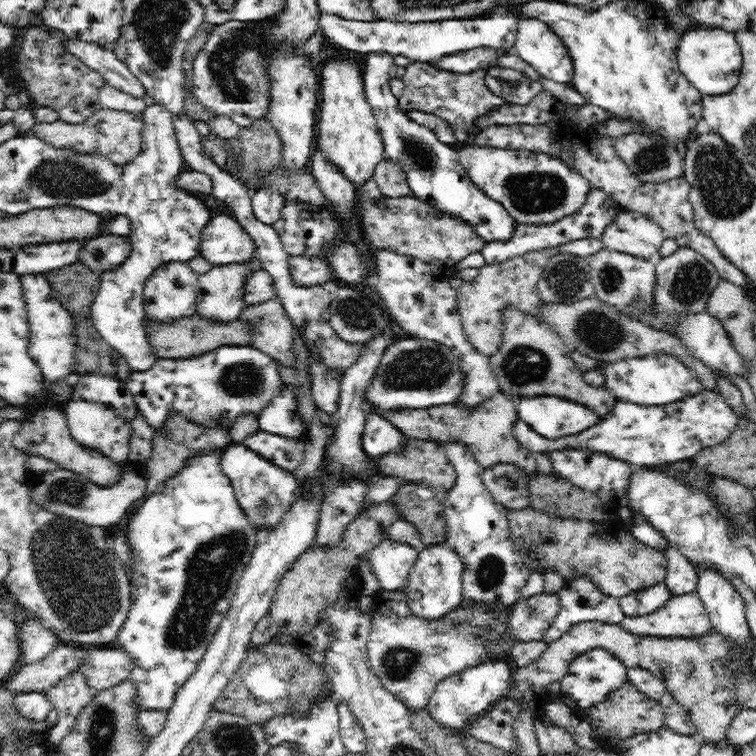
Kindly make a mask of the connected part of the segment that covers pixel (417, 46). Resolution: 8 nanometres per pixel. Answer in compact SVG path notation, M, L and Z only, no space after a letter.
M504 8L496 10L492 18L440 20L440 22L429 23L395 23L376 18L372 22L362 22L322 13L319 18L319 30L333 46L358 58L369 52L386 52L392 56L402 55L413 61L430 63L440 60L442 56L478 47L504 49L506 52L511 52L517 37L518 18L514 14L506 14Z

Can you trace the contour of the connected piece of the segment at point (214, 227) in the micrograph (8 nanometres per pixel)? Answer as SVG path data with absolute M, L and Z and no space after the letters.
M215 215L202 230L200 255L214 266L249 263L256 259L257 246L250 234L232 217Z

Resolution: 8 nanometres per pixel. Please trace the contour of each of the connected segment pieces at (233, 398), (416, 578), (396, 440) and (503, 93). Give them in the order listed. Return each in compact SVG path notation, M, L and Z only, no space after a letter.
M223 345L222 347L216 348L213 352L203 353L200 357L183 357L182 359L158 359L154 364L151 365L149 369L144 372L133 372L124 379L130 392L134 395L135 403L137 404L137 410L146 417L146 422L154 429L161 429L167 420L167 413L177 412L180 416L185 416L187 420L197 421L197 424L210 425L212 421L225 420L225 424L230 427L234 424L234 421L238 416L242 414L247 414L252 412L254 416L258 416L266 405L270 404L271 400L274 398L274 394L278 393L278 390L283 386L283 380L281 379L280 373L278 372L278 363L276 363L270 356L267 356L264 352L253 348L253 346L245 345Z
M446 541L428 545L417 556L408 584L404 589L410 614L426 619L426 622L445 617L447 612L453 611L462 603L463 586L462 573L464 563L458 553L446 545Z
M368 411L361 436L361 447L367 456L375 458L390 453L401 454L408 441L412 439L404 436L393 421Z
M490 66L484 76L486 87L504 101L513 105L528 104L542 89L540 81L532 81L512 68Z

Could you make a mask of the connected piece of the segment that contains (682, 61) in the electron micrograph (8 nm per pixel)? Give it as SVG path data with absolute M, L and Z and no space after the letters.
M692 28L681 35L677 61L688 82L702 95L724 95L738 84L743 56L734 33L722 29Z

